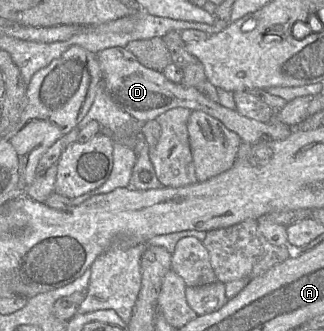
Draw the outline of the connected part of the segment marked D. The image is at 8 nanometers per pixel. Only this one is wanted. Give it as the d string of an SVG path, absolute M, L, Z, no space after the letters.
M110 47L96 54L104 89L108 97L123 111L141 123L156 119L162 113L178 107L190 111L202 111L223 123L230 131L236 133L242 142L255 145L261 141L268 128L262 123L240 115L236 110L226 108L206 98L196 87L169 81L162 72L143 66L125 47Z

